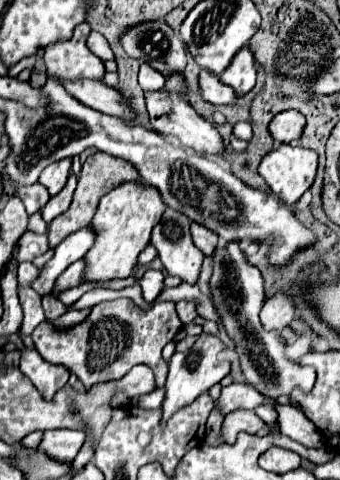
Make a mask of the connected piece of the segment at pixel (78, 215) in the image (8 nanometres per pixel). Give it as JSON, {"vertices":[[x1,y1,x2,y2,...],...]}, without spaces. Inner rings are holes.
{"vertices":[[96,152,92,156,86,158,86,162,82,164,82,172,78,176,78,188,74,192,74,200,70,204,70,208,66,212,62,212,60,216,56,216,50,226,48,226,48,242,50,242,50,248,56,248,70,232,74,230,80,230,84,226,88,226,92,222,92,216,96,212,96,206,98,206,98,200,110,192,114,186,118,186,118,182,128,182,128,180,140,180,138,176,138,170,122,160,122,158,114,158,110,154,102,154,102,152]]}

